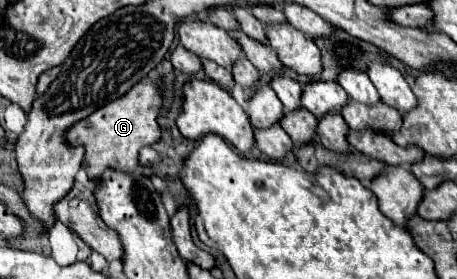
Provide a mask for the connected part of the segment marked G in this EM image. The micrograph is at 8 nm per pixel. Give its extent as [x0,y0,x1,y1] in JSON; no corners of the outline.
[65,78,161,182]

